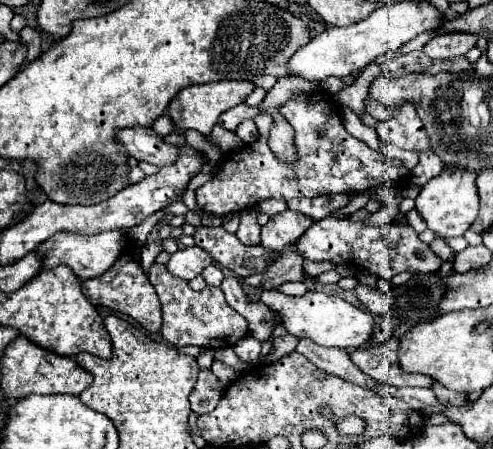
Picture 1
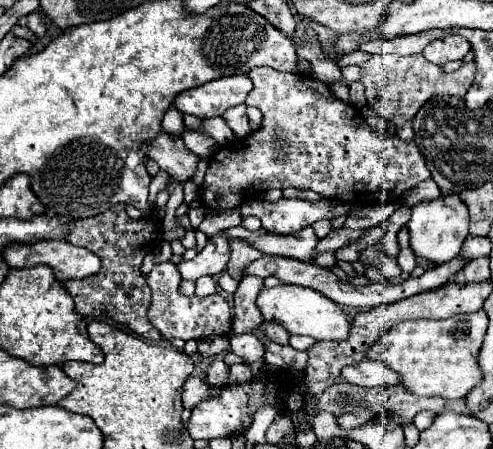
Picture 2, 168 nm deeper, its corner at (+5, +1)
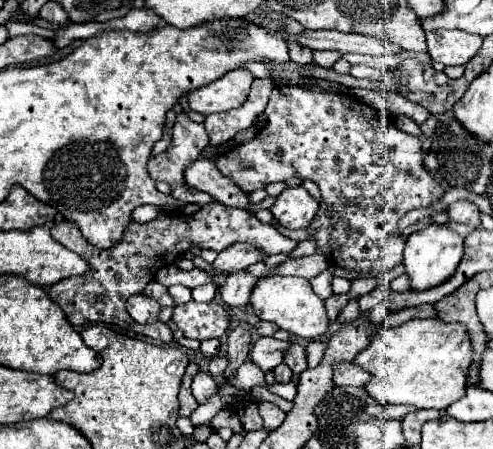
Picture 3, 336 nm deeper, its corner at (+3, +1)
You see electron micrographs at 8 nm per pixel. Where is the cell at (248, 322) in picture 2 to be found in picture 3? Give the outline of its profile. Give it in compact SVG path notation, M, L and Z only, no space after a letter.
M238 326L230 330L228 334L228 368L224 372L224 378L232 378L236 370L246 362L250 354L250 328Z

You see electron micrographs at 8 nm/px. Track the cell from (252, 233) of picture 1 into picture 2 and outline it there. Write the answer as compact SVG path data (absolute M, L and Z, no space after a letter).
M228 240L228 242L230 242L228 274L232 274L232 278L242 278L244 274L240 270L246 264L250 264L252 260L260 258L262 252L258 248L252 248L252 244L248 244L248 240Z

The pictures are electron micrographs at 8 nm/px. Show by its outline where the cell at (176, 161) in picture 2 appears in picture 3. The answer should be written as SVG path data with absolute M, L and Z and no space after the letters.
M196 160L192 166L186 168L184 180L188 186L210 194L216 202L232 206L232 208L248 208L250 196L242 192L230 178L222 176L214 162L210 160Z

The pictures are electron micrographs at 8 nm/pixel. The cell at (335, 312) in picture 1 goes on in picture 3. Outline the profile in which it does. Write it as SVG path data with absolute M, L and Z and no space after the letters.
M266 276L256 282L252 288L250 304L260 320L268 320L278 324L282 330L302 336L308 340L314 340L328 330L328 316L324 310L324 302L314 294L312 286L304 278L292 278L292 276Z

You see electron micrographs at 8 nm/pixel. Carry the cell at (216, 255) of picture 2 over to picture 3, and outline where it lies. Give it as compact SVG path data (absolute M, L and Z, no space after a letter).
M234 244L224 252L220 252L212 266L218 272L238 272L238 270L246 270L250 264L264 262L264 260L266 260L266 254L258 252L258 248L250 244Z

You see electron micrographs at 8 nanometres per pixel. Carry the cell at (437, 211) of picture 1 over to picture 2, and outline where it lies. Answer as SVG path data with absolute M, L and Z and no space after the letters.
M452 192L452 196L438 196L436 200L422 200L412 206L412 216L408 222L410 244L416 256L424 256L434 260L436 264L452 260L460 248L464 238L468 236L468 206L460 200L460 194Z

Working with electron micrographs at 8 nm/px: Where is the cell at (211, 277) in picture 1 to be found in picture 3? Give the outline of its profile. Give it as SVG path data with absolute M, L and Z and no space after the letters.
M204 284L204 286L198 286L192 290L192 300L194 302L210 302L214 300L214 294L216 294L216 284Z

